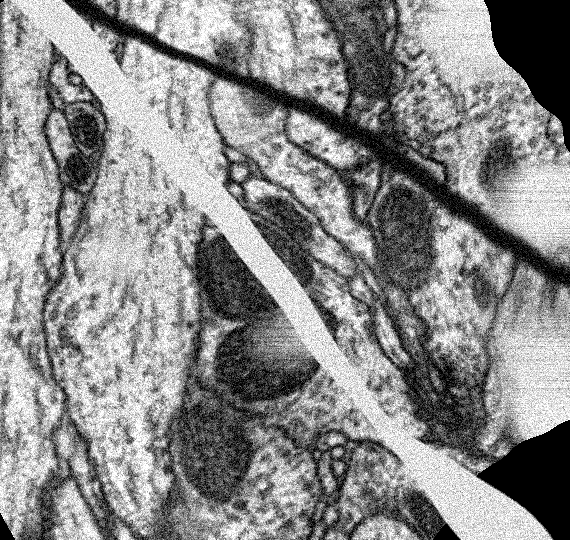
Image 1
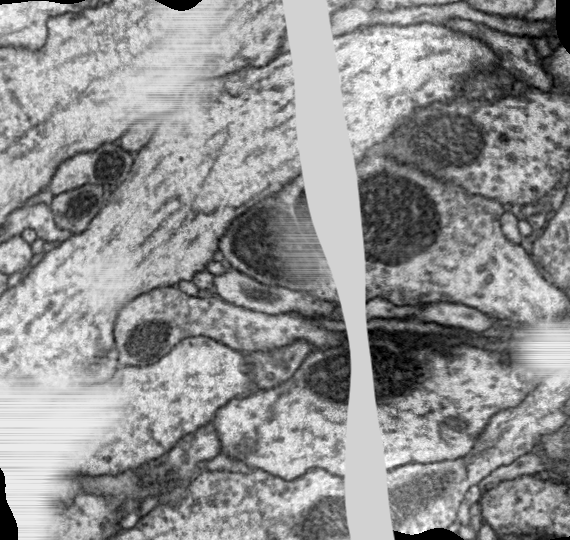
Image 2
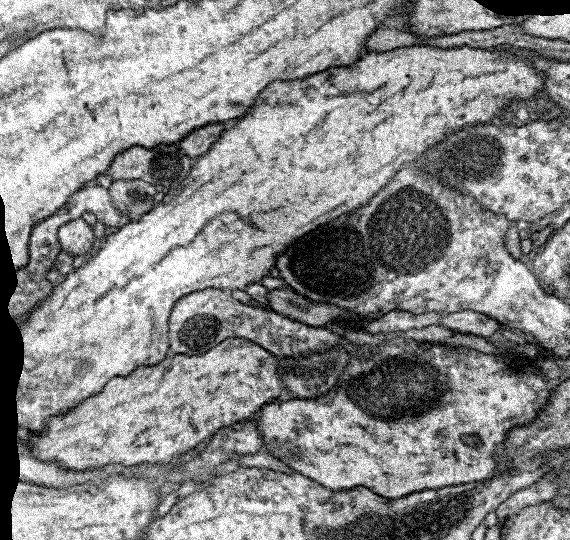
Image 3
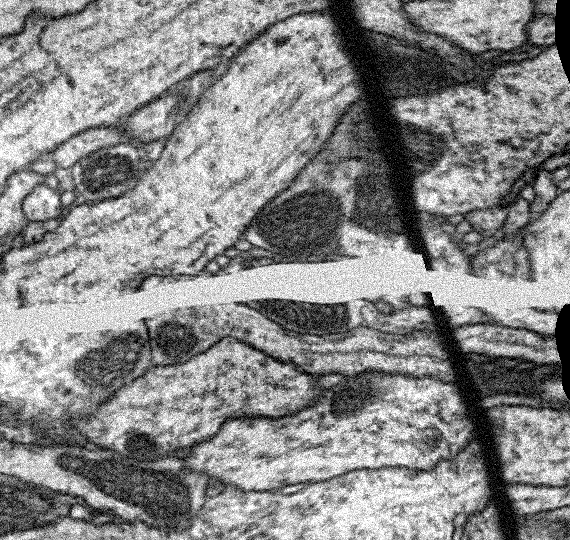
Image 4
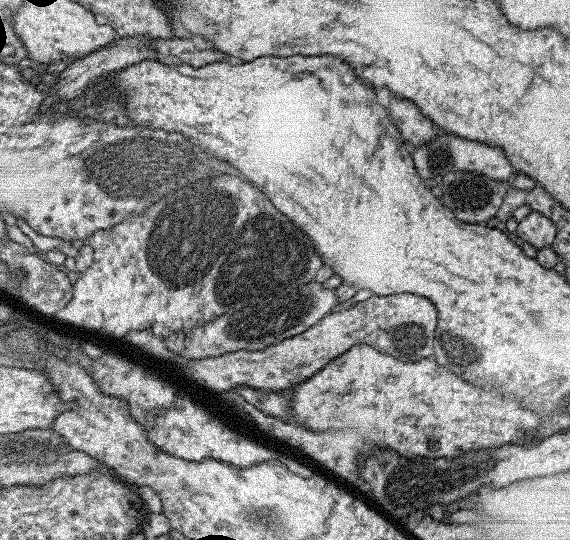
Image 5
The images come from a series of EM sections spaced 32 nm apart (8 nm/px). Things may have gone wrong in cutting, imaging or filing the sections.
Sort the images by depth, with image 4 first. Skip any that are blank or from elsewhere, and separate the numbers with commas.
4, 5, 1, 2, 3

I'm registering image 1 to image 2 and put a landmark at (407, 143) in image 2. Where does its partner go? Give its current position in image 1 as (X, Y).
(198, 420)

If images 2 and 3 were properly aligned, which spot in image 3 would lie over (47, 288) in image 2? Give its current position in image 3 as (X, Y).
(109, 269)

